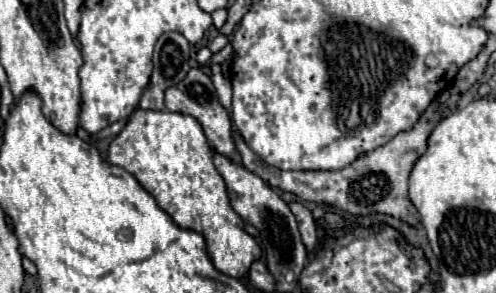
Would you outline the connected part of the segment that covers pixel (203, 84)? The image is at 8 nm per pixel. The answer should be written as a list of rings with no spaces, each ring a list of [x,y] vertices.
[[[191,68],[187,72],[187,76],[177,82],[175,86],[167,88],[165,90],[165,106],[167,110],[171,112],[183,112],[183,114],[191,114],[203,128],[205,136],[207,136],[207,142],[211,144],[211,148],[215,148],[217,152],[233,158],[235,156],[235,144],[233,144],[233,124],[231,124],[231,118],[227,114],[227,110],[219,104],[217,100],[217,92],[215,92],[215,86],[211,82],[211,78],[199,70],[199,68]]]

